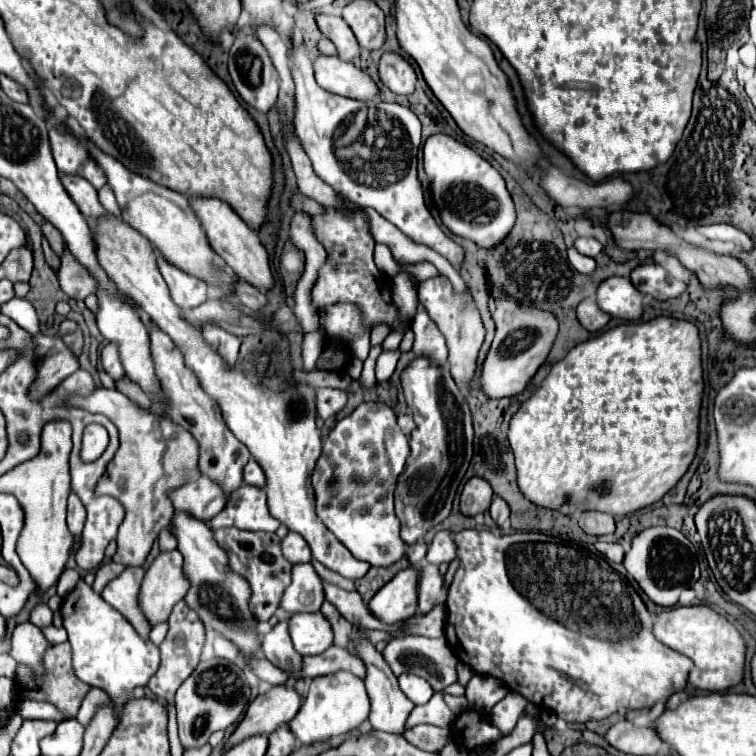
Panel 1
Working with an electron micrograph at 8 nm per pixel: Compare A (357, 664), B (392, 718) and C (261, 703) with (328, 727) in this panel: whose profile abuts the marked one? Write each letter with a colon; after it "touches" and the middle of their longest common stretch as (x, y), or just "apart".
A: touches (337, 672)
B: touches (368, 700)
C: touches (297, 710)

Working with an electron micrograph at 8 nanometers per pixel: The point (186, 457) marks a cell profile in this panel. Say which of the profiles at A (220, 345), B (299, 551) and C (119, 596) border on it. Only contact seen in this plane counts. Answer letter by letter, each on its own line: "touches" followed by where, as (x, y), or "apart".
A: apart
B: apart
C: touches (134, 565)

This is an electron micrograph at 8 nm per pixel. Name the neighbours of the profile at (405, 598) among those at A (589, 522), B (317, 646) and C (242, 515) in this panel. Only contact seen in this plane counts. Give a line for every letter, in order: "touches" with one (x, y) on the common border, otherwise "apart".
A: apart
B: apart
C: apart

